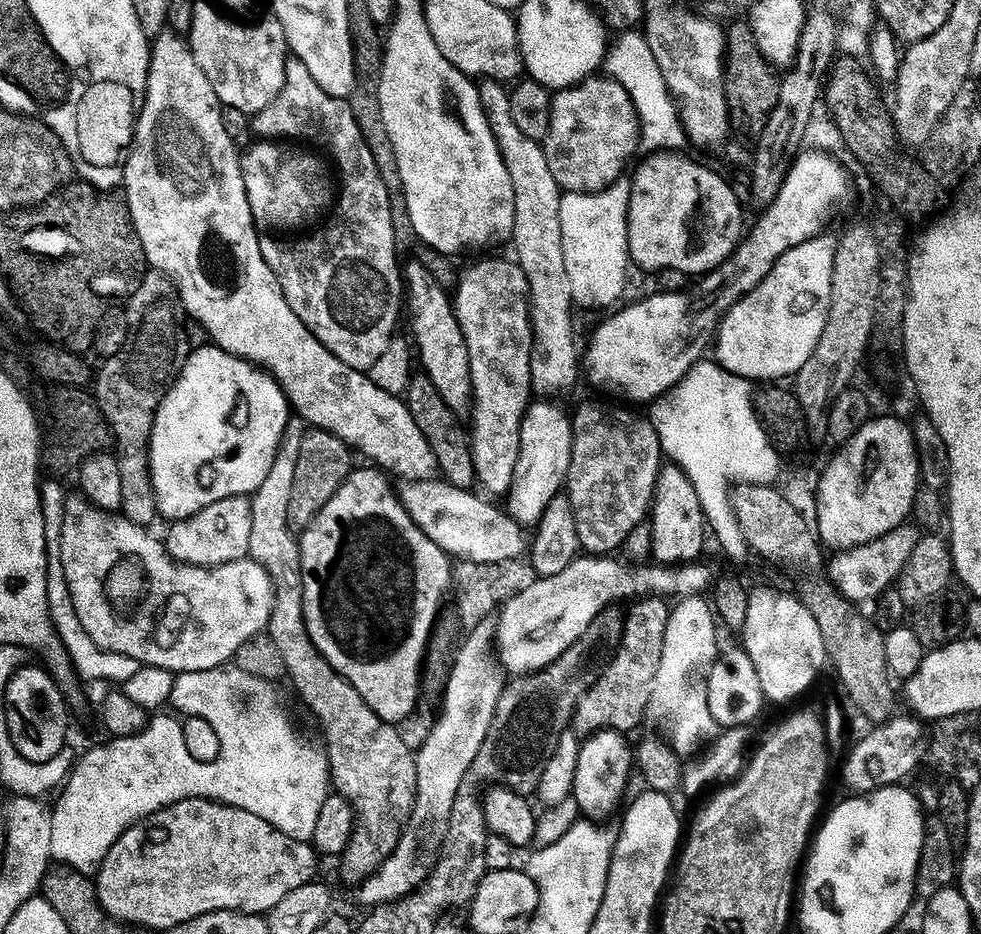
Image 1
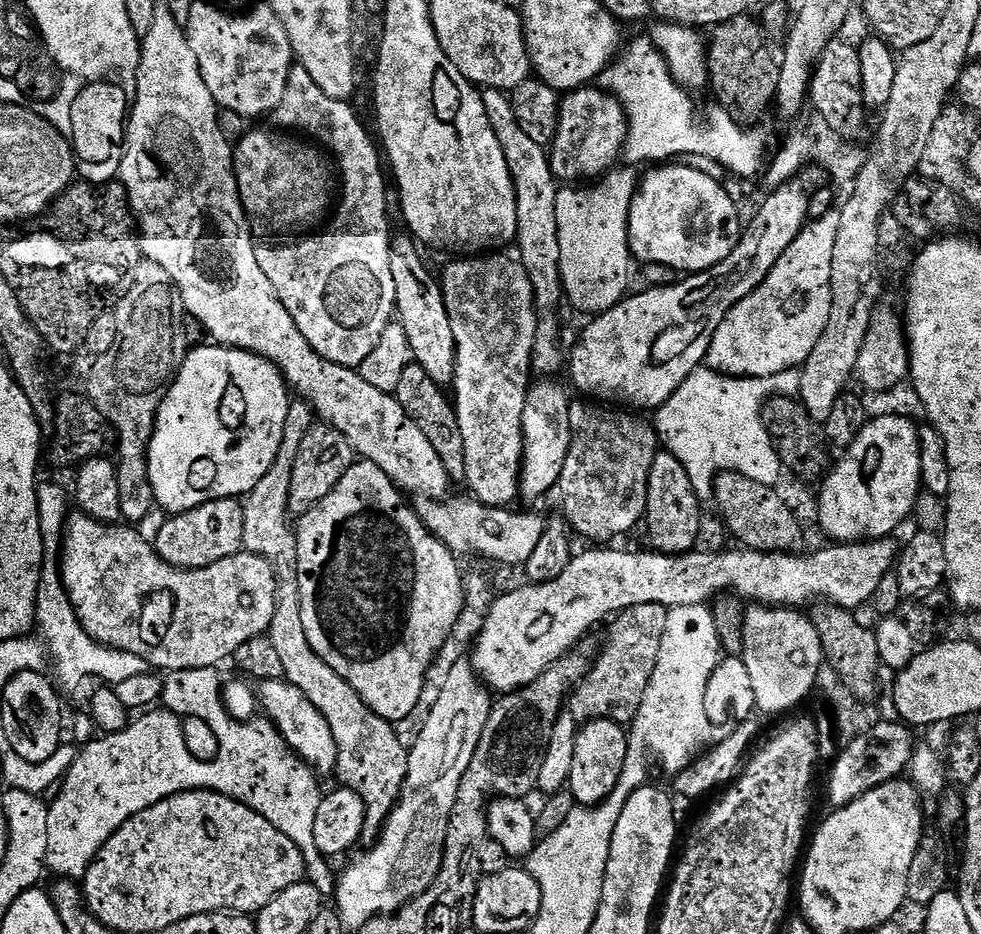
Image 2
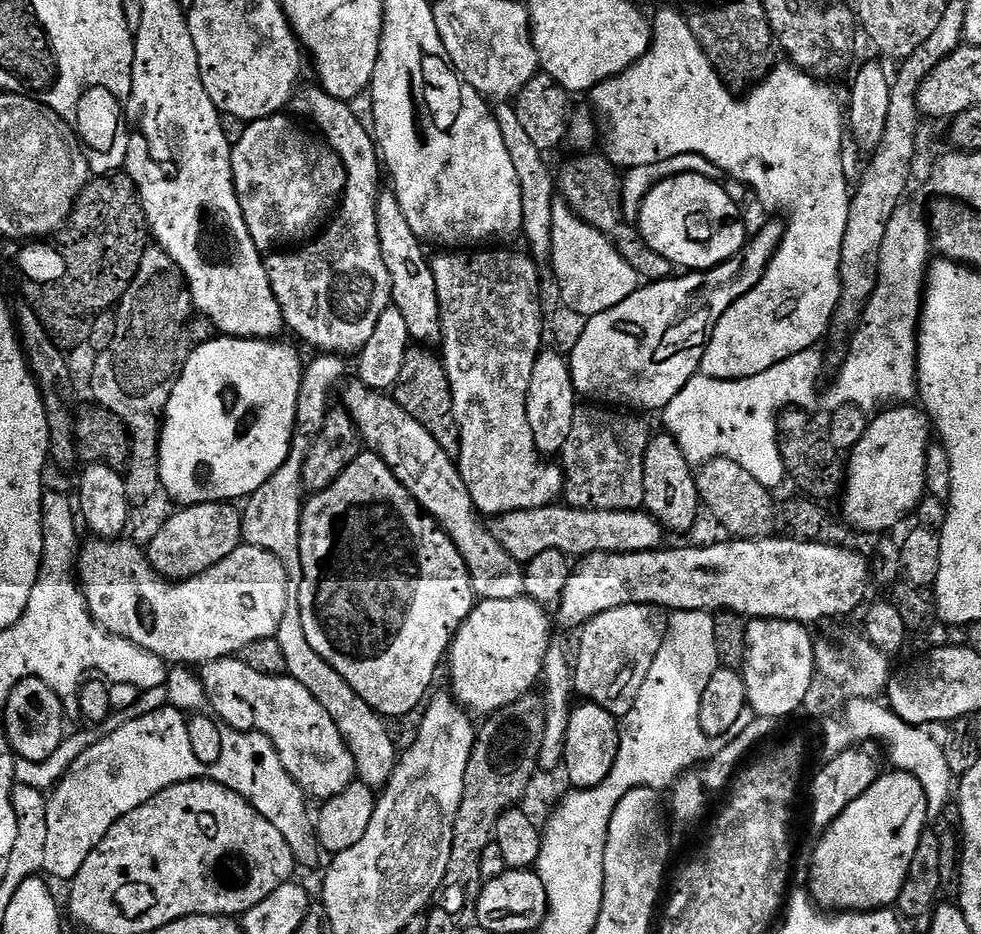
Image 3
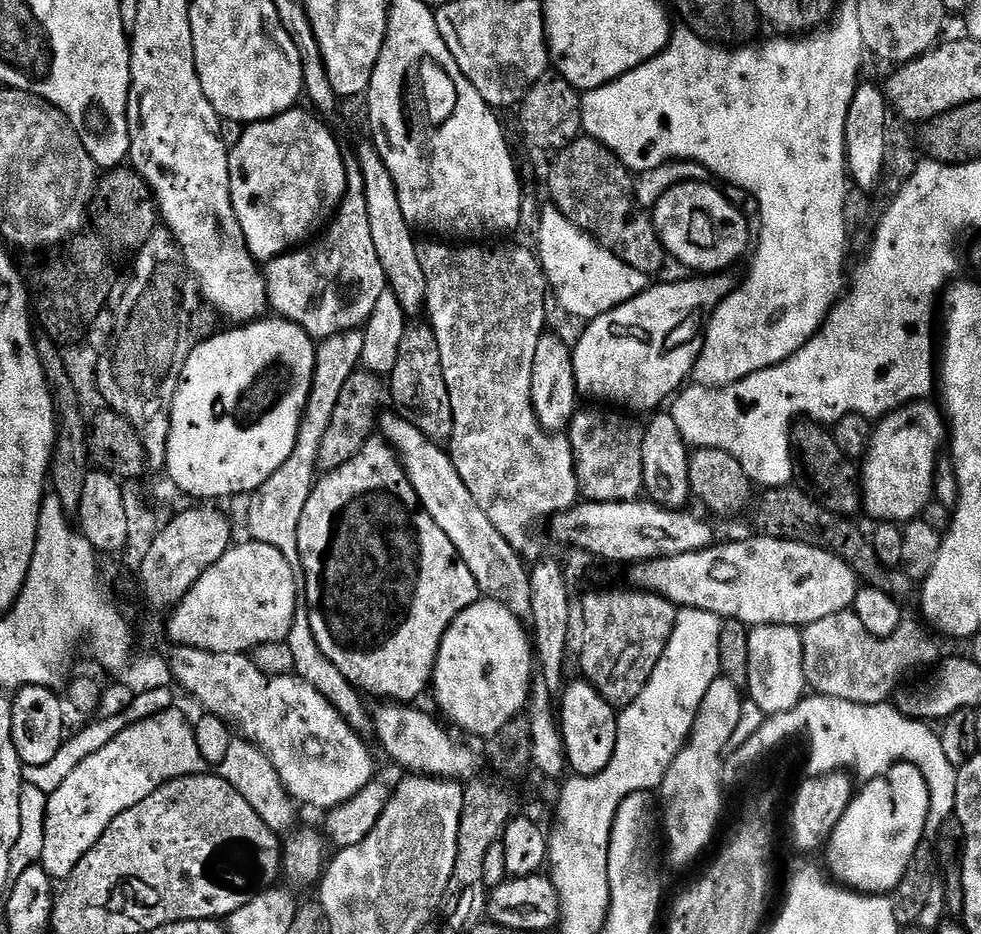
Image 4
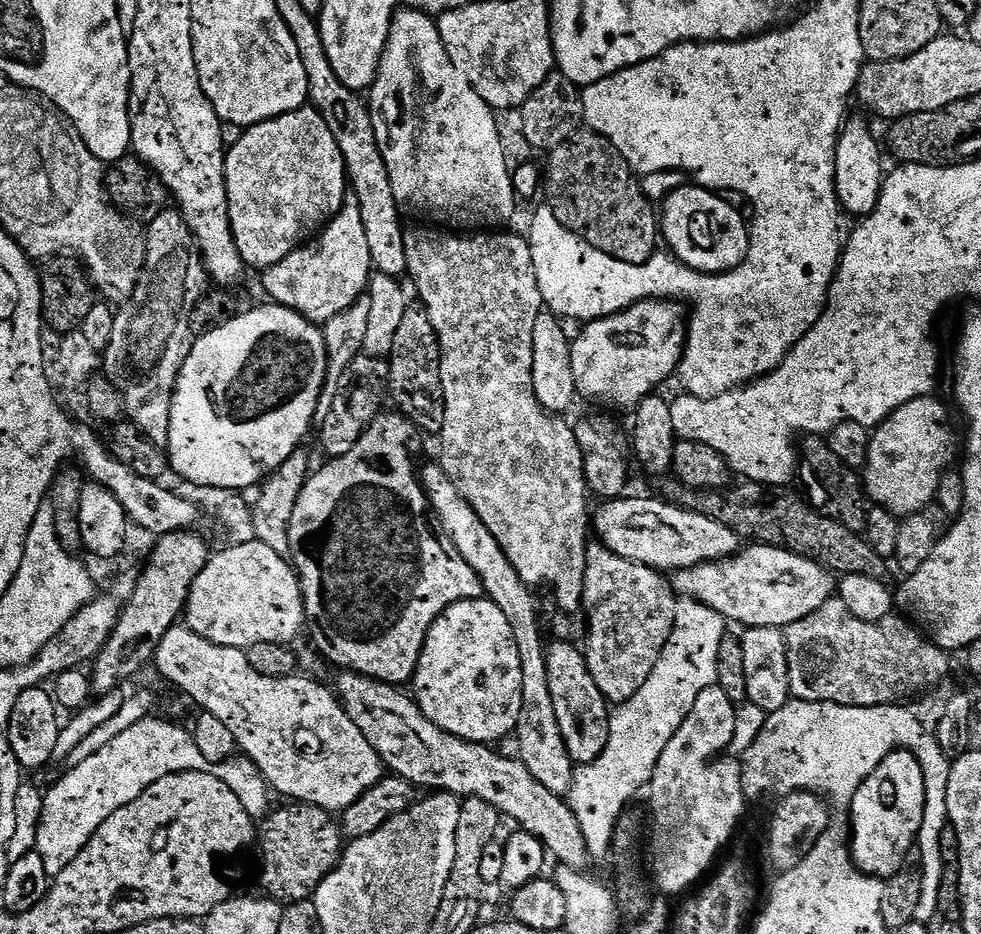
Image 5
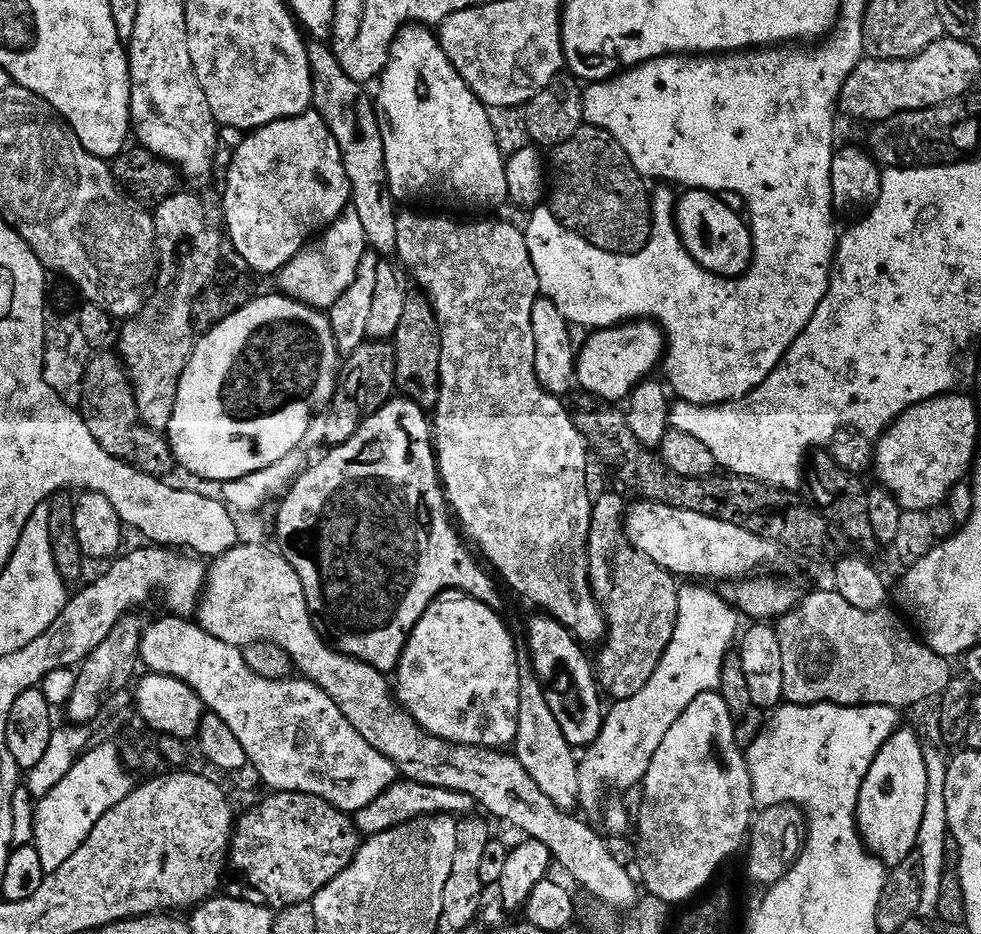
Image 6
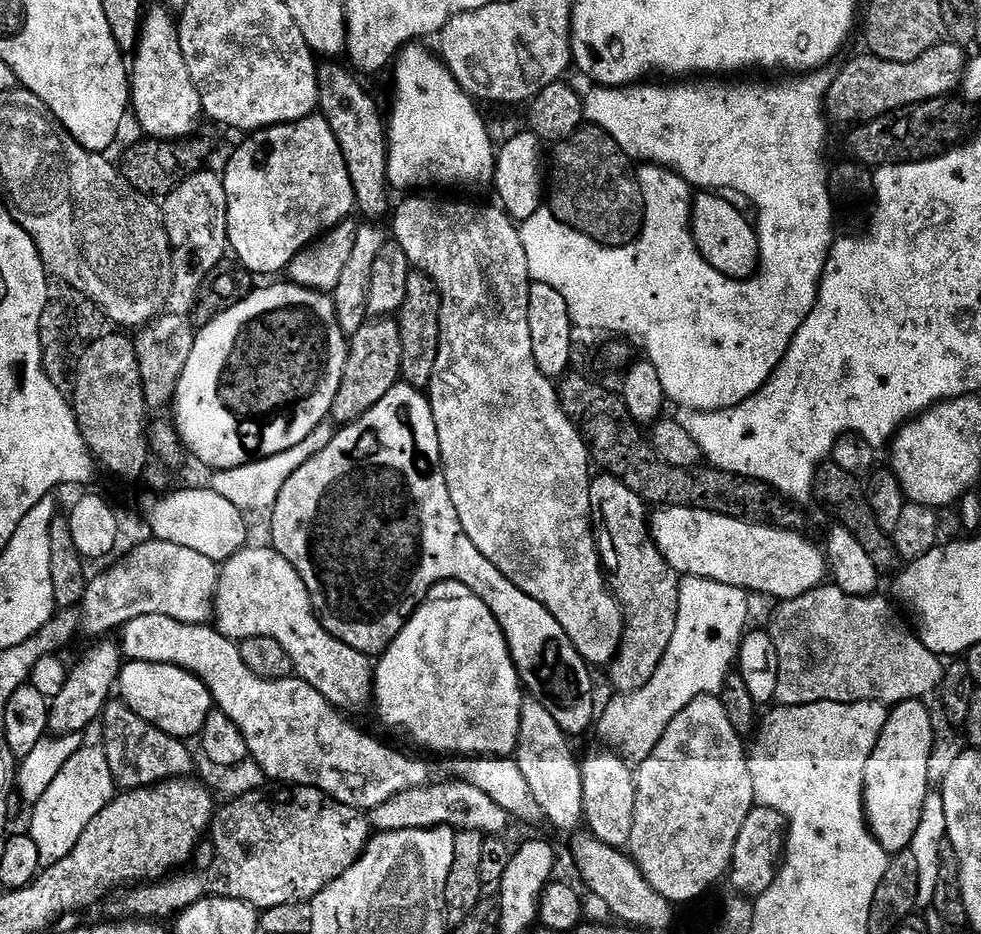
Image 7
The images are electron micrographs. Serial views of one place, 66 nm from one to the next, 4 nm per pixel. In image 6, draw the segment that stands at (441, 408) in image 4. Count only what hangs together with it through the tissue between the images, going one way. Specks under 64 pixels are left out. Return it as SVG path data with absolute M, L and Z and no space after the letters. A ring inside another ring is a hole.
M409 291L392 345L396 362L393 372L395 389L405 399L414 401L425 410L435 409L439 396L441 338L436 312L423 291Z

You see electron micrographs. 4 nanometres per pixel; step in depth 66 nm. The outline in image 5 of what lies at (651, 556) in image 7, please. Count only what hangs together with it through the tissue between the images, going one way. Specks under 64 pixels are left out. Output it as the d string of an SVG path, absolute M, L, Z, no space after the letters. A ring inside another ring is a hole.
M599 542L589 543L588 553L586 554L586 570L584 571L584 602L582 605L583 615L588 615L588 648L585 647L583 653L584 659L588 661L590 674L598 686L598 690L602 690L605 700L613 705L624 704L630 698L634 698L634 694L638 694L638 690L642 690L646 678L650 678L654 666L658 666L658 658L674 630L676 615L682 611L681 605L676 605L676 603L678 603L678 597L675 590L672 589L667 575L661 574L655 568L648 568L645 564L632 564L626 558L611 552L605 544Z

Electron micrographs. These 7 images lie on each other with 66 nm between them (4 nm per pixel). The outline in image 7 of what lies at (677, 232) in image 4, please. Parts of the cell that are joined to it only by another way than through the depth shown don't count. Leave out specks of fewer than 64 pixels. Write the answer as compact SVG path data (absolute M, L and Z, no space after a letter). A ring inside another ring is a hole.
M700 194L691 201L691 229L692 239L695 240L708 265L716 268L724 276L731 276L734 280L747 280L757 271L760 259L760 239L756 237L755 227L735 208L732 204L727 204L720 194Z

